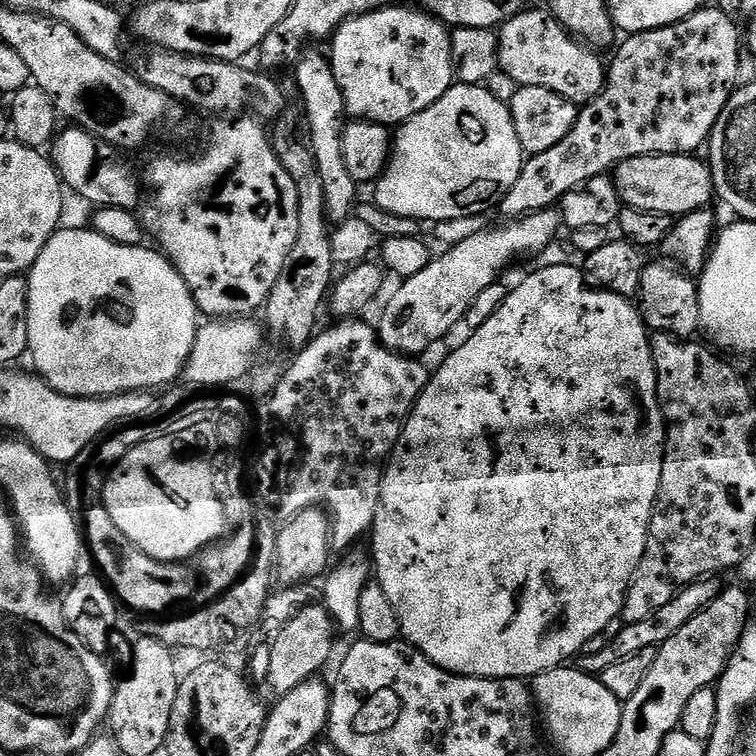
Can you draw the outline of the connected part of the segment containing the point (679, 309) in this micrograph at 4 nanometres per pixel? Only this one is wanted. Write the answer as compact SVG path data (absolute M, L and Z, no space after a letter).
M659 258L645 263L642 270L638 307L644 325L653 333L661 332L667 336L675 336L678 340L691 341L700 326L700 289L697 281L684 269L676 267L667 259Z

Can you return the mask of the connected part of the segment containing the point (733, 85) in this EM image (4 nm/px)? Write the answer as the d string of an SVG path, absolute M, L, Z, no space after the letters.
M705 6L700 11L690 14L682 22L671 24L665 28L655 28L654 30L646 30L645 32L633 32L627 37L628 40L616 52L612 64L607 65L606 75L604 77L604 88L598 93L590 103L583 105L577 111L576 121L574 122L574 130L570 130L570 134L566 134L566 138L562 138L562 142L558 142L558 146L550 146L550 150L542 150L542 154L530 156L525 159L522 166L522 174L518 174L518 178L514 181L514 186L510 186L510 190L500 200L498 212L504 218L519 218L528 216L531 212L546 212L553 206L559 205L560 199L566 194L575 192L577 188L587 185L588 181L598 178L599 176L611 173L616 165L622 163L626 158L638 158L639 156L665 156L666 154L679 154L687 156L696 154L707 145L714 126L718 122L718 118L722 114L722 110L726 110L726 102L730 102L733 92L736 91L739 80L739 64L742 55L742 28L735 24L733 17L729 13L722 11L715 6Z

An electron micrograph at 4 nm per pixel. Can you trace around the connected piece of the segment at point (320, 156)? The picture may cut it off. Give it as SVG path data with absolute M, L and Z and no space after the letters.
M309 46L300 54L294 65L296 71L296 88L300 91L300 100L304 103L304 116L308 119L307 143L316 159L316 169L322 178L322 190L326 196L326 214L333 225L353 215L357 207L356 184L352 181L352 172L348 169L348 160L344 157L346 137L346 102L342 98L342 86L334 78L332 61L327 55L319 52L319 47Z

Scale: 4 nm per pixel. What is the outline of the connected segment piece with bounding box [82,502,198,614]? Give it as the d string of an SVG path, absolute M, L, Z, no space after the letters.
M96 502L92 504L84 512L84 520L82 516L82 536L86 541L86 548L92 551L92 560L96 563L95 571L99 573L105 584L114 593L117 601L121 605L124 604L128 608L133 608L136 612L156 612L152 614L164 614L167 608L172 608L175 604L180 604L183 600L188 600L192 595L196 596L198 592L198 573L195 567L185 566L183 563L177 562L167 564L161 560L150 558L150 554L146 554L142 550L138 550L138 546L131 544L122 534L122 530L118 530L118 526L114 526L114 522L110 518L110 514L104 509L103 503Z

